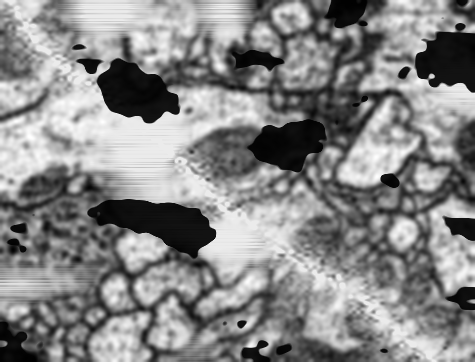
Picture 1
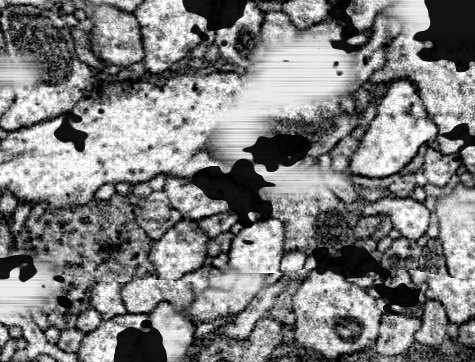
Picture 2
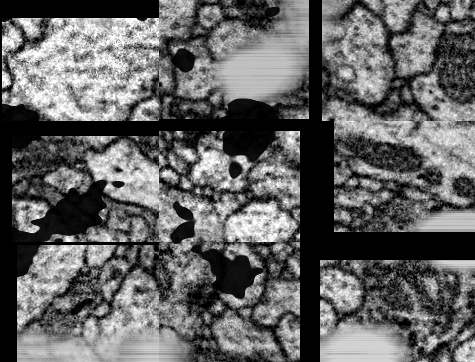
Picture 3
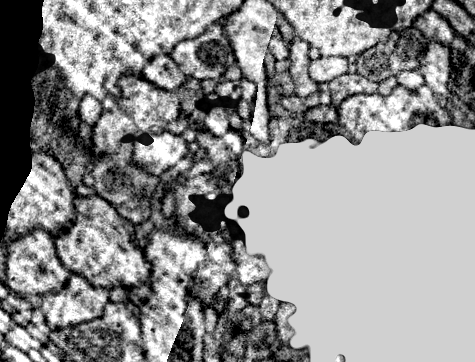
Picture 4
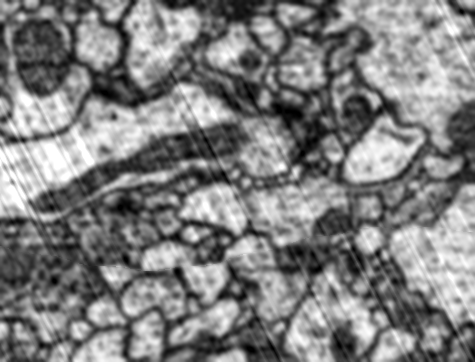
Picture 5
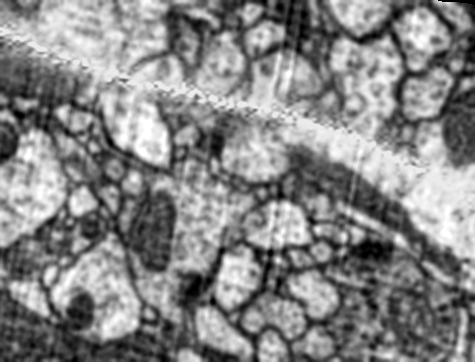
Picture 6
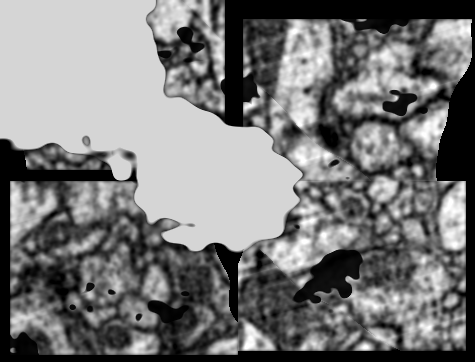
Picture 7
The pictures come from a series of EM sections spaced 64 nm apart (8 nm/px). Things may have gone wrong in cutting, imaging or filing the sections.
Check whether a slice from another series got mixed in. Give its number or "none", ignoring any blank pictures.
none

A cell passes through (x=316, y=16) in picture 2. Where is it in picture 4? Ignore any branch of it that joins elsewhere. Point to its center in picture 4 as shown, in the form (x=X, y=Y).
(x=90, y=111)

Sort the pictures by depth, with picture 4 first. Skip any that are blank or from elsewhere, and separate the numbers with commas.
4, 3, 6, 5, 7, 1, 2

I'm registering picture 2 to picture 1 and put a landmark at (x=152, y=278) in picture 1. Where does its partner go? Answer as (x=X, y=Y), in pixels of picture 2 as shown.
(x=141, y=287)

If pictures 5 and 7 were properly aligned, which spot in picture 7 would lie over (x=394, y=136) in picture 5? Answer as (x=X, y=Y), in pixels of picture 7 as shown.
(x=23, y=201)

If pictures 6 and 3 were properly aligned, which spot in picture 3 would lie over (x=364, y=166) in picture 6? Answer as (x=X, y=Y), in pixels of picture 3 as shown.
(x=361, y=124)

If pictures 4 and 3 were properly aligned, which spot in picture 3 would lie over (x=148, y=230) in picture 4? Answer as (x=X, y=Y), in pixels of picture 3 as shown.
(x=334, y=102)

